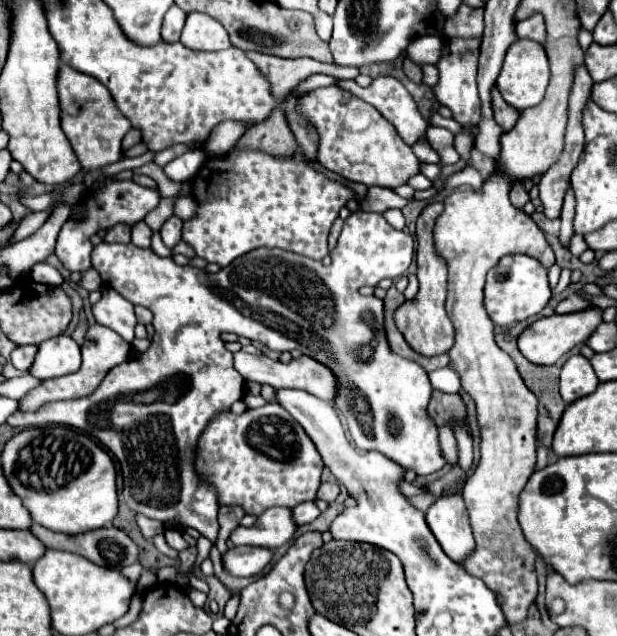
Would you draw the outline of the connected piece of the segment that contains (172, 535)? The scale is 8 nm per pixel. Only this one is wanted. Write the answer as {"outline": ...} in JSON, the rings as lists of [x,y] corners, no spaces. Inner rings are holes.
{"outline":[[[166,530],[164,534],[166,534],[168,544],[170,544],[172,548],[176,548],[178,552],[186,550],[186,548],[189,547],[189,545],[186,544],[186,540],[182,538],[182,532],[178,532],[178,530]]]}

